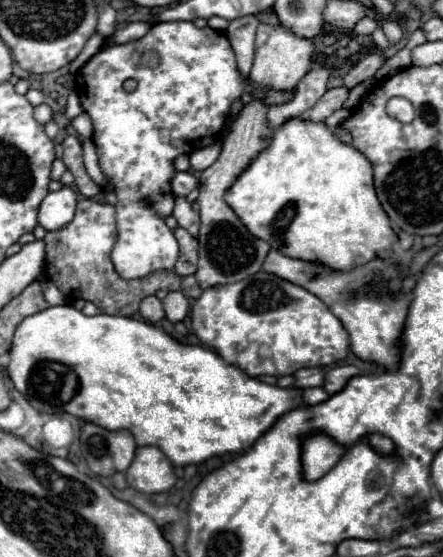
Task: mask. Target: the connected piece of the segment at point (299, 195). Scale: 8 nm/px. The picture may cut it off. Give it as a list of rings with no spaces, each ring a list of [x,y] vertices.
[[[290,119],[284,127],[274,129],[270,145],[228,189],[226,203],[234,209],[246,229],[254,237],[266,241],[274,251],[292,259],[320,263],[334,271],[352,271],[376,257],[390,259],[392,245],[398,241],[398,235],[376,197],[372,165],[358,149],[338,141],[326,123]]]

